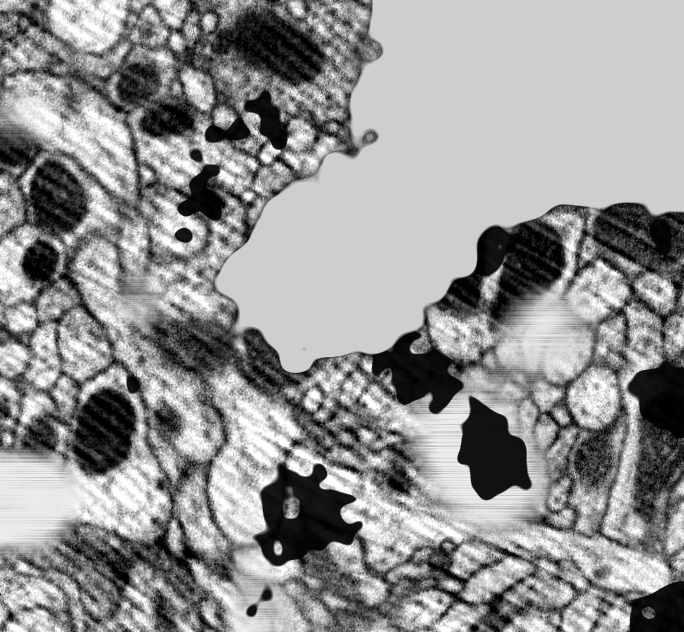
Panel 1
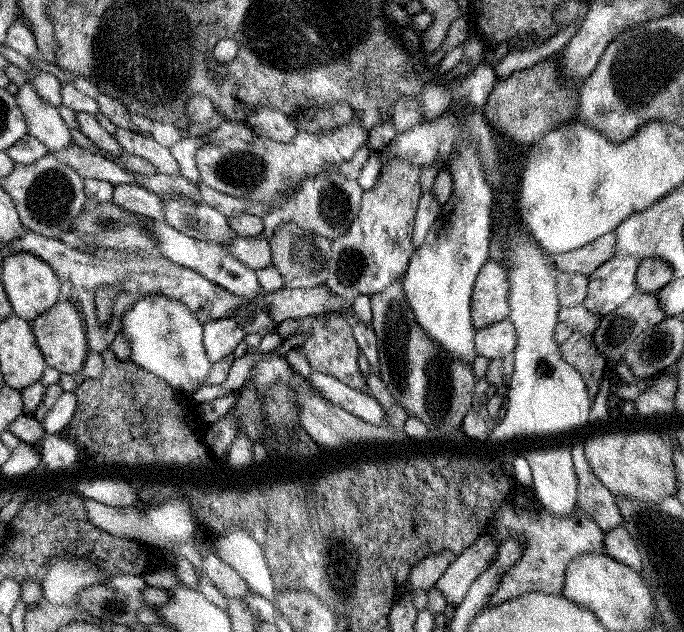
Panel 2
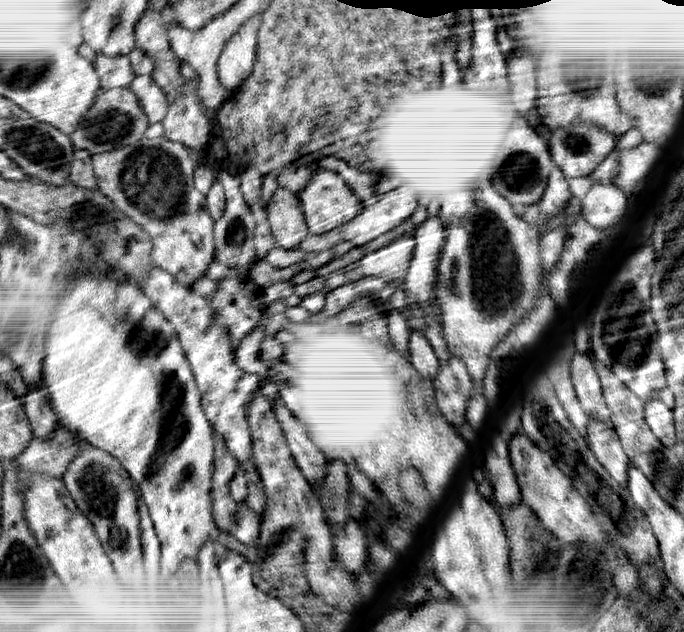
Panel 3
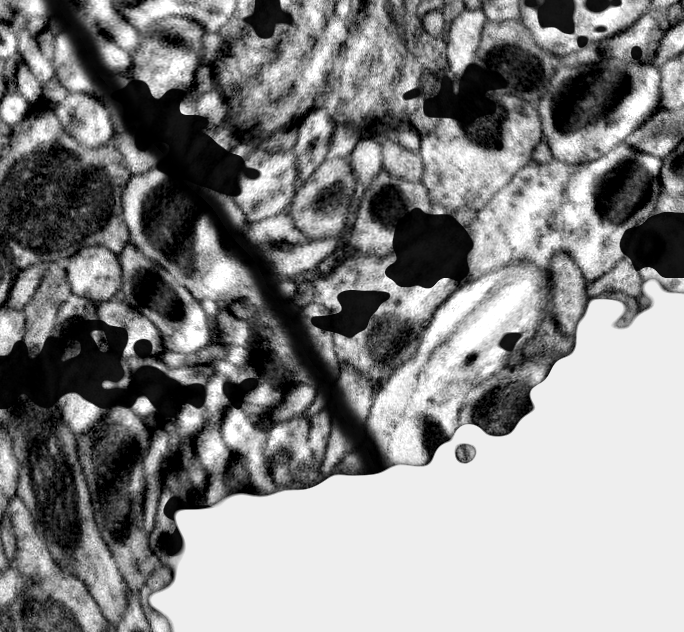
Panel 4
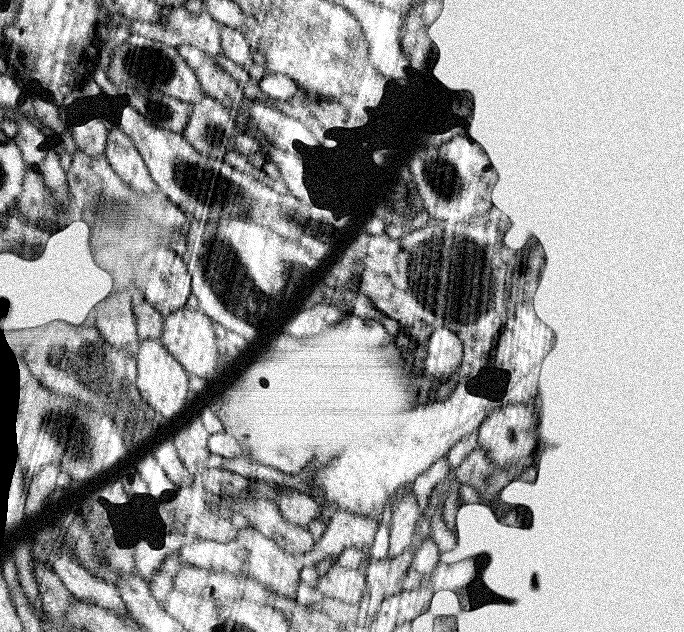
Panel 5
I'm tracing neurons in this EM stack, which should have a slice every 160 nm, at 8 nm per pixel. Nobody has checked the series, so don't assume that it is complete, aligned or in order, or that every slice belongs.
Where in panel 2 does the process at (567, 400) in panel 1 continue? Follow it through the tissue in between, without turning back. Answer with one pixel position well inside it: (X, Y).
(18, 362)

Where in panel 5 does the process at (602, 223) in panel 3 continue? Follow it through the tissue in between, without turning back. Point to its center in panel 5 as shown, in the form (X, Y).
(121, 156)

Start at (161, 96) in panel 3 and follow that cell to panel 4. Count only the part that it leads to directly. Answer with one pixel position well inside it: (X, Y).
(464, 32)

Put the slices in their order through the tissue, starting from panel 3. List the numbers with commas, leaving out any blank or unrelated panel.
3, 4, 1, 5, 2

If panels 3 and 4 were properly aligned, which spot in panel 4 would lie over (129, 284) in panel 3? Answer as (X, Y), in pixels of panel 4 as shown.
(515, 238)

